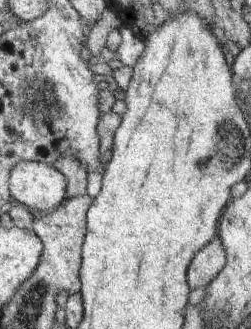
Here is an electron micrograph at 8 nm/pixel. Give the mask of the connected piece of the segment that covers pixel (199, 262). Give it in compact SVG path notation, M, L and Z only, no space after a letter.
M216 237L192 258L187 269L189 288L193 290L198 287L208 287L224 269L226 260L221 239Z

